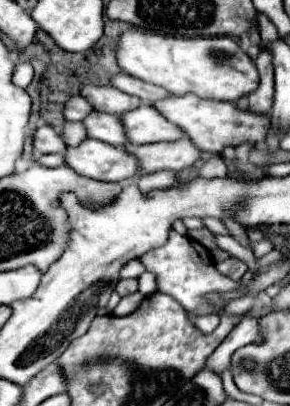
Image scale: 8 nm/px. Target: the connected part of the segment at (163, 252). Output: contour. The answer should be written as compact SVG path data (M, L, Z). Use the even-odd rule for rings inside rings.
M170 231L170 237L168 237L166 245L156 247L156 249L144 253L140 259L142 259L142 263L146 265L148 271L156 273L156 277L158 277L158 291L160 293L169 294L186 311L198 315L218 313L214 306L210 306L206 302L206 294L212 292L227 293L238 287L236 281L232 281L230 277L224 277L224 275L220 275L216 271L214 261L210 257L210 251L204 245L192 241L190 237L178 235L176 231Z

